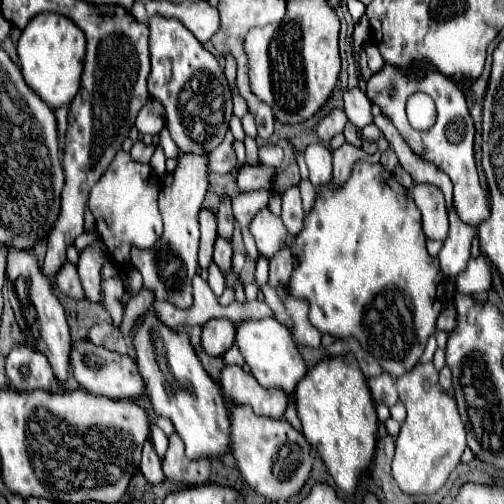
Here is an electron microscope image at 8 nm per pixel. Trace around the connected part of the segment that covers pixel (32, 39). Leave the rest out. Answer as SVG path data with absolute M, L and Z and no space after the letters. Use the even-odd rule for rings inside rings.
M37 14L23 28L17 40L17 54L25 82L41 96L41 100L45 100L51 108L71 104L79 90L81 64L85 58L85 36L71 20L57 14Z

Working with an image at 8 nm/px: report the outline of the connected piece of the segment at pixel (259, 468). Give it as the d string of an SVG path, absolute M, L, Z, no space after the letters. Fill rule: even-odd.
M229 406L231 412L231 452L237 460L239 472L245 482L269 500L291 498L307 482L311 472L309 442L283 418L257 416L249 406Z

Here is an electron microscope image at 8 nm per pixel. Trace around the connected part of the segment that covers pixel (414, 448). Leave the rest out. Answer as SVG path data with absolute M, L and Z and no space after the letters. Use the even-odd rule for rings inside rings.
M417 364L411 372L397 380L399 400L407 408L407 418L401 424L395 440L393 478L405 494L435 494L459 464L465 450L465 428L461 424L455 400L441 390L433 364Z

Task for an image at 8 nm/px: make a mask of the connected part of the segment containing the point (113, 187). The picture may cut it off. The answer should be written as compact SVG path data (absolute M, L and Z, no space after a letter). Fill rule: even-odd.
M119 150L109 168L103 172L101 180L97 180L89 192L87 208L95 216L97 232L103 236L101 242L111 260L123 268L133 268L131 248L149 250L163 234L161 214L157 208L157 196L161 188L157 180L151 180L151 172L153 168L149 164L139 164L131 160L125 150Z

